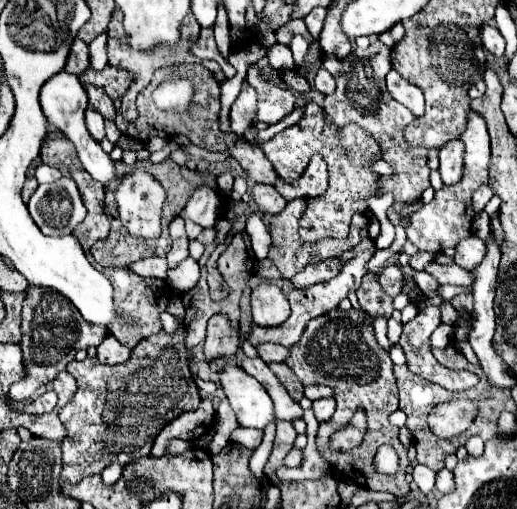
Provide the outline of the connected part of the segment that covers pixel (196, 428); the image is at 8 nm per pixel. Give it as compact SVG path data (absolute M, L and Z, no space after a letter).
M204 398L198 410L184 412L178 418L174 418L170 424L166 424L166 428L162 428L162 432L152 444L152 456L162 456L166 450L166 442L170 438L196 440L204 436L212 428L212 424L214 424L214 408L212 408L212 402Z

